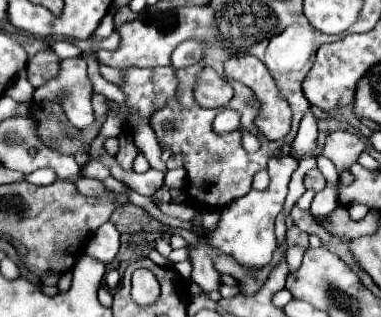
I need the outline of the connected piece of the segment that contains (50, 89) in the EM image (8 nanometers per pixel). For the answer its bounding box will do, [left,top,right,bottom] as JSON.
[34,57,92,127]

